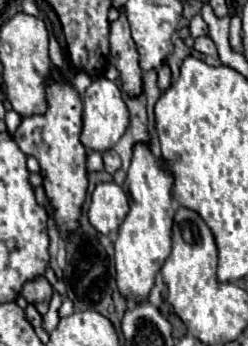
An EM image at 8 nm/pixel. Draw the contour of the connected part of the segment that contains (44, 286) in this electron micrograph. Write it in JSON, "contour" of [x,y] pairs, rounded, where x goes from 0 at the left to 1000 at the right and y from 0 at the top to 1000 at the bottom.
{"contour":[[[145,798],[89,827],[81,850],[105,861],[105,873],[137,879],[161,908],[185,908],[194,873],[210,861],[210,827],[177,798]]]}

